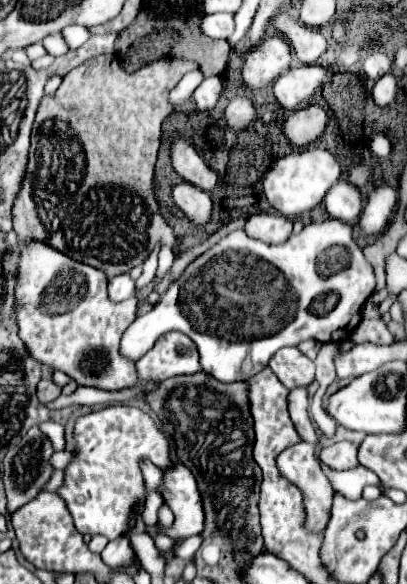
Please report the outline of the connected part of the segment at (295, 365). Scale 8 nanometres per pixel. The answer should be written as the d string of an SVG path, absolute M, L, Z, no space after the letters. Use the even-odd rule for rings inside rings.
M283 348L279 350L273 360L269 362L269 368L277 374L281 384L285 384L287 390L295 390L299 386L309 388L315 379L314 362L303 355L297 348Z

